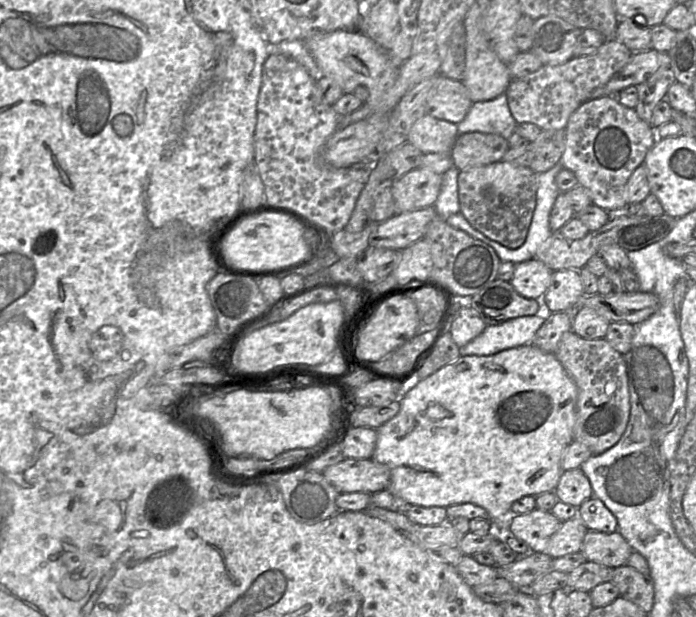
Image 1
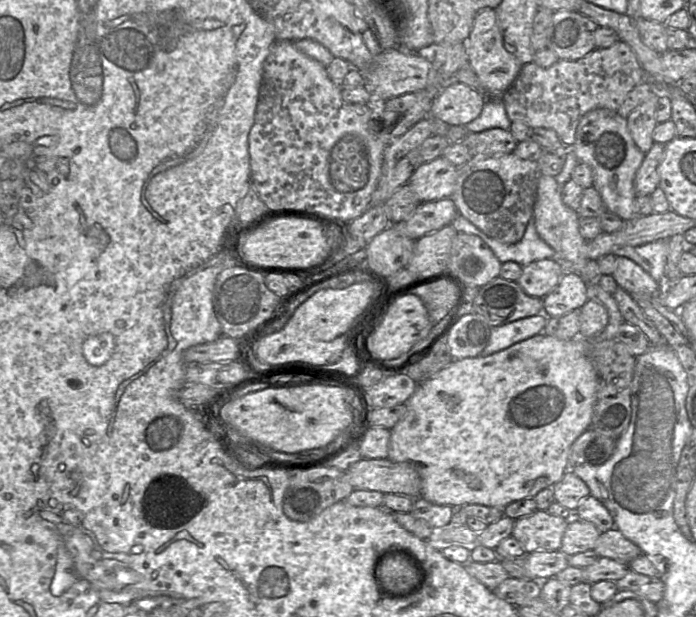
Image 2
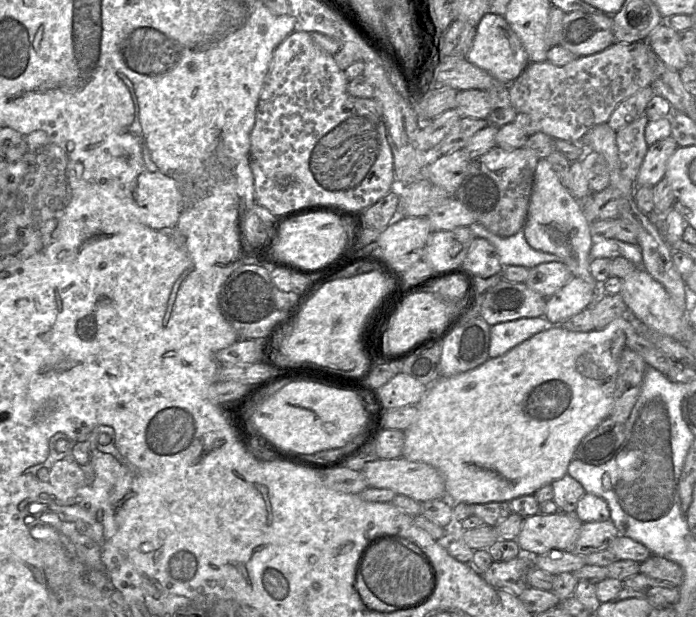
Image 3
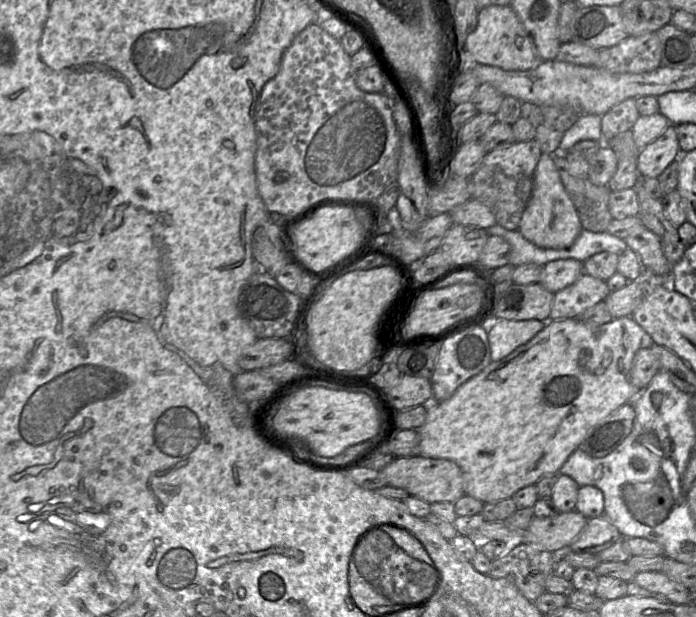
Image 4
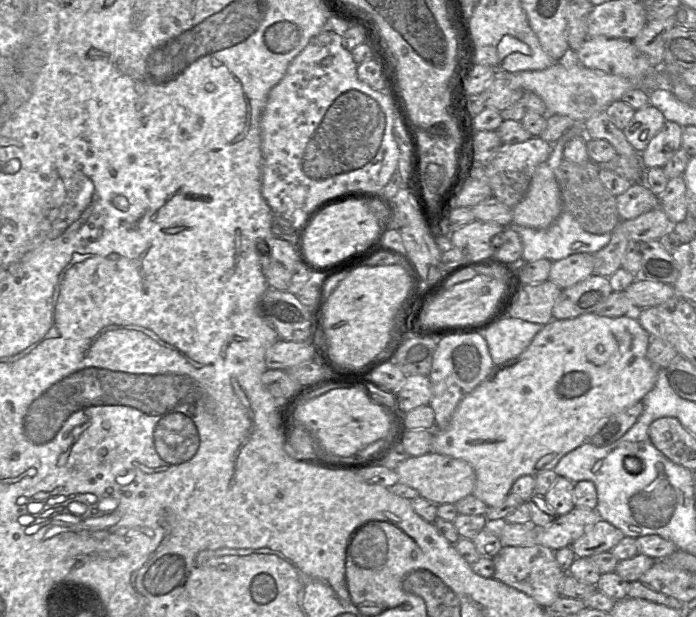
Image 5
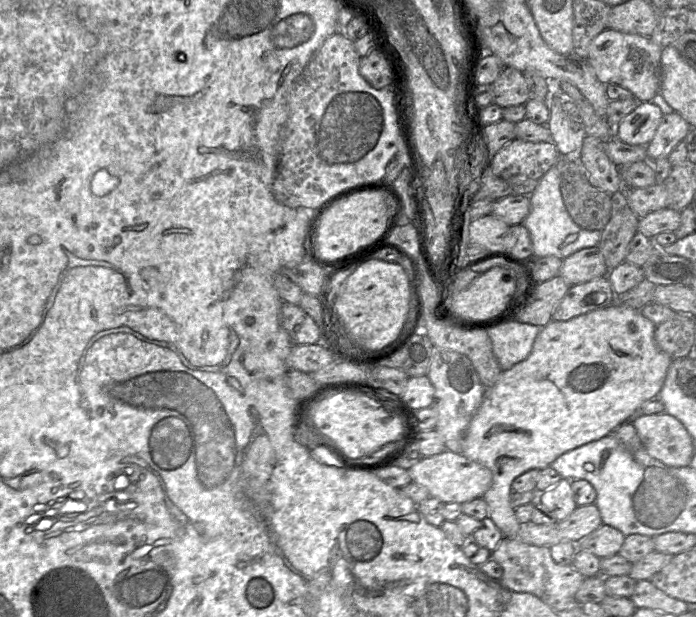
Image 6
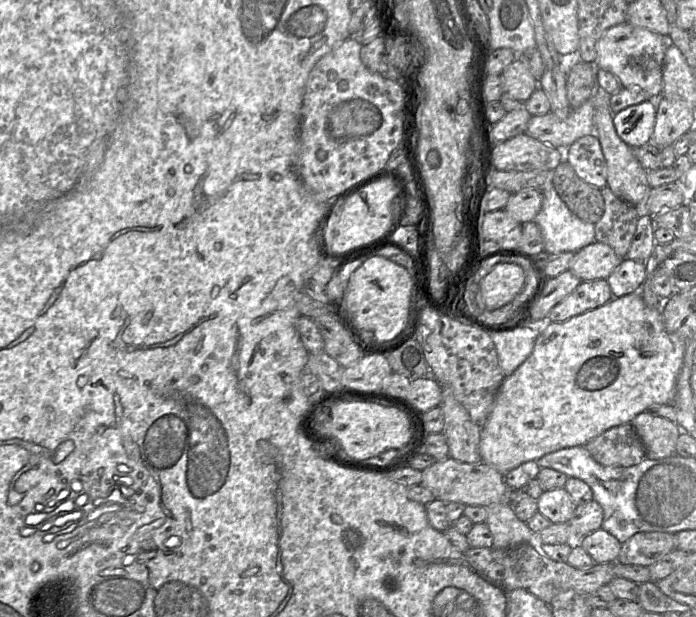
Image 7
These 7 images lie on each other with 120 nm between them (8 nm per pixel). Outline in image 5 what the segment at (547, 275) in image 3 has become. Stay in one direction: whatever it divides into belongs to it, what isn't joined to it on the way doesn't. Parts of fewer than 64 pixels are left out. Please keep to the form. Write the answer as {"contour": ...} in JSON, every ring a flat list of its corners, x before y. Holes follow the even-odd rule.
{"contour":[[576,253,551,264,548,280,560,289,569,288,594,274,594,255]]}

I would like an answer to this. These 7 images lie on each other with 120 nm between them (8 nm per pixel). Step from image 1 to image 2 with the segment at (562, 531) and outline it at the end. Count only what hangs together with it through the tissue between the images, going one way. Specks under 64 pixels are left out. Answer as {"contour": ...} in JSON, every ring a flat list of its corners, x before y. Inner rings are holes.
{"contour":[[573,517,568,520,559,550,566,556,593,550,600,534,591,522]]}

